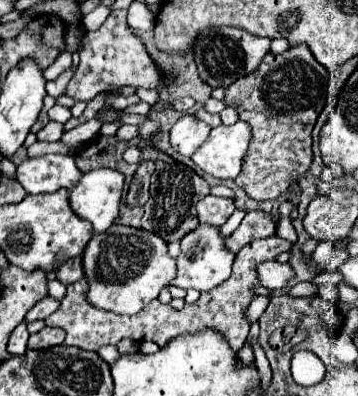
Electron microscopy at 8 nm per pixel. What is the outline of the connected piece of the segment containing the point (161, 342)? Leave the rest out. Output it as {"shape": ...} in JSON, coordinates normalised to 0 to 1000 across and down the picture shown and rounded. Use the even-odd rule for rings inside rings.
{"shape":[[[754,596],[754,601],[732,601],[732,606],[709,606],[709,611],[687,616],[654,652],[648,697],[609,727],[561,740],[559,758],[547,768],[520,768],[508,783],[486,783],[469,768],[430,758],[430,763],[419,763],[419,773],[397,778],[374,798],[330,798],[330,793],[313,793],[296,783],[263,778],[240,763],[246,712],[229,702],[229,707],[190,722],[184,753],[168,763],[168,778],[128,803],[128,823],[173,828],[184,838],[179,869],[212,874],[229,884],[274,884],[291,869],[330,869],[341,854],[363,854],[363,859],[385,859],[385,864],[425,859],[453,879],[453,874],[464,874],[464,864],[486,859],[492,848],[508,848],[508,843],[564,838],[564,833],[609,833],[642,864],[642,879],[654,889],[665,889],[682,874],[687,848],[698,838],[698,818],[682,803],[682,783],[698,768],[698,758],[709,753],[704,722],[721,717],[715,672],[726,662],[765,657],[782,636],[804,636],[810,626],[816,626],[816,616],[804,606],[788,606],[782,596]]]}

